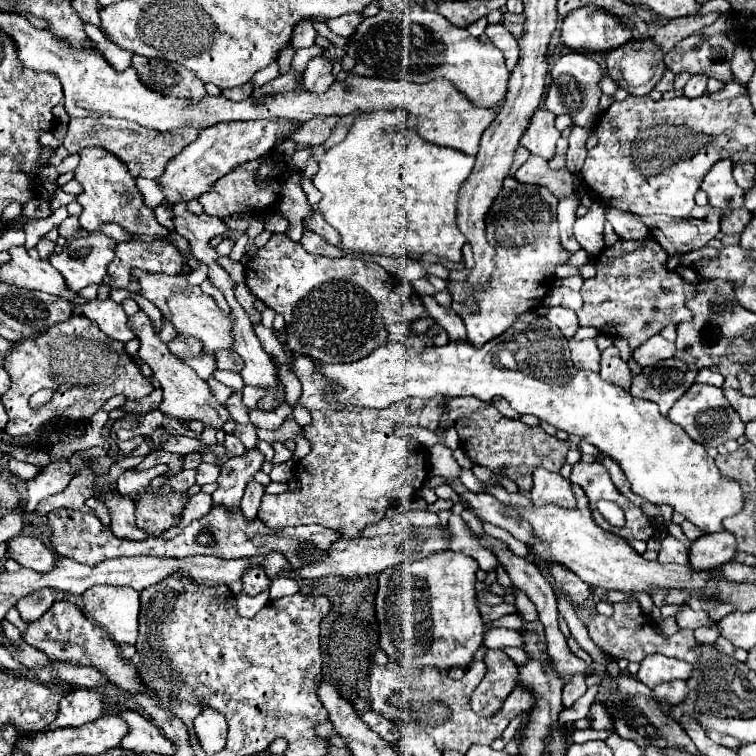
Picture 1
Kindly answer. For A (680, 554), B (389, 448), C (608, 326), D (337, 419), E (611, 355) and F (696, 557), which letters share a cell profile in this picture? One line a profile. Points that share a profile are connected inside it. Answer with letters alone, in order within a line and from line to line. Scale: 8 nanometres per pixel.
A
B D
C
E
F

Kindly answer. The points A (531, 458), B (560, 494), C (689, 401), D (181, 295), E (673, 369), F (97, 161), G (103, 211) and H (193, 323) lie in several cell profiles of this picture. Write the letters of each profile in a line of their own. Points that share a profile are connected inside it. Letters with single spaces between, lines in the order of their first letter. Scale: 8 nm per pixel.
A
B
C
D H
E
F G

